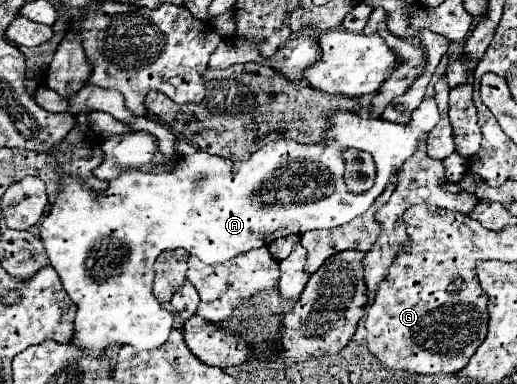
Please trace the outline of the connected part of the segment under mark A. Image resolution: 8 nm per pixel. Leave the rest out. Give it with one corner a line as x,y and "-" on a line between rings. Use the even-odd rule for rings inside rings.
434,98
422,100
414,110
410,124
394,124
382,118
360,118
357,113
337,110
331,114
332,125
328,138
318,144
300,144
294,140
276,140
262,146
250,160
232,162
206,152
182,156
174,172
152,174
138,168
124,170
118,178
108,182
102,194
94,192
78,176
62,176
62,186
50,214
40,224
40,238
50,258
50,264
58,272
64,290
76,304
76,346
100,358
108,348
129,344
138,350
155,349
170,336
172,312
164,310
152,294
154,262
164,250
185,249
188,254
200,258
204,264
222,264
238,254
268,246
276,238
290,234
304,234
318,228
336,228
356,216
364,214
372,202
384,192
390,176
398,170
418,148
418,140
440,120
-
354,148
364,150
374,158
376,182
362,194
352,194
344,184
344,160
342,152

